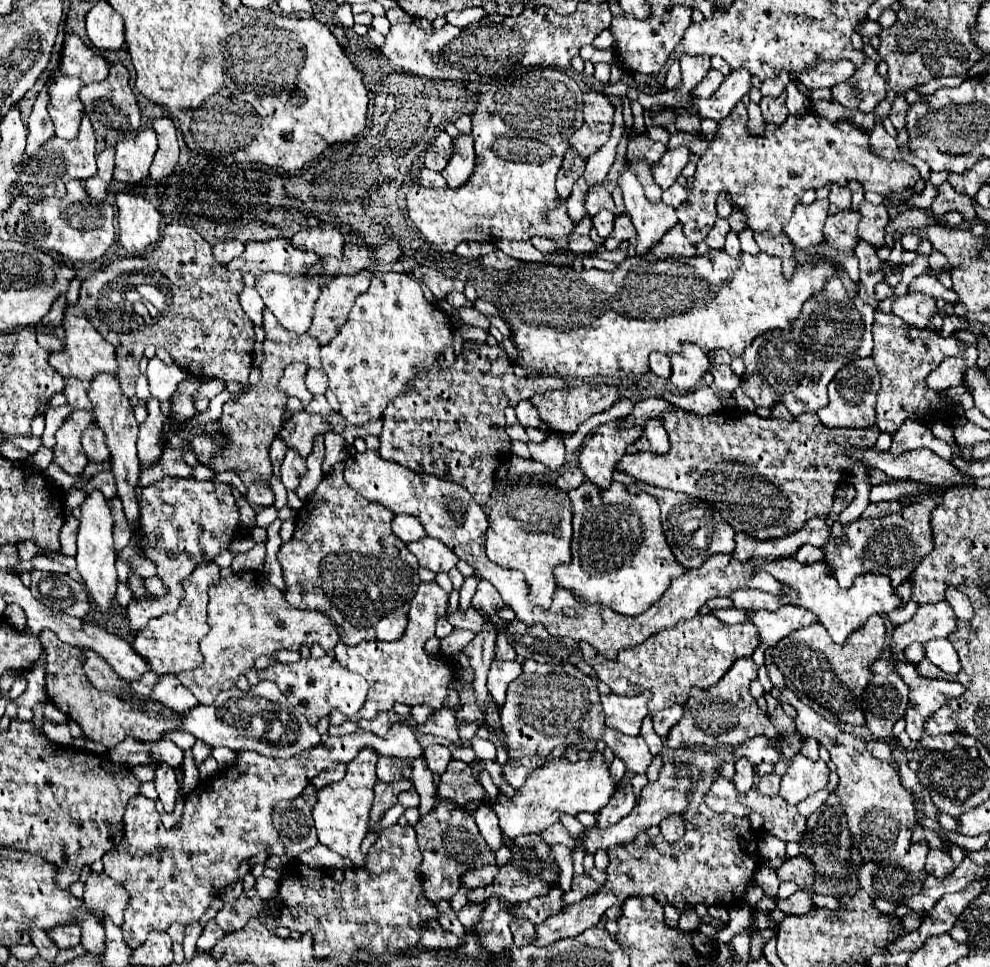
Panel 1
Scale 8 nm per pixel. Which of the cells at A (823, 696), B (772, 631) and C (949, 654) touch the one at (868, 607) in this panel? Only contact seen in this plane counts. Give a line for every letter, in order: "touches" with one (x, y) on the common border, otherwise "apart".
A: touches (851, 634)
B: touches (803, 608)
C: apart

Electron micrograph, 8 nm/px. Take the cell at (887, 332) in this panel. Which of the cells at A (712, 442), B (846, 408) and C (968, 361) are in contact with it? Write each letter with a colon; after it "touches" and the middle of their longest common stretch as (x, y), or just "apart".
A: touches (878, 428)
B: touches (879, 388)
C: touches (942, 361)

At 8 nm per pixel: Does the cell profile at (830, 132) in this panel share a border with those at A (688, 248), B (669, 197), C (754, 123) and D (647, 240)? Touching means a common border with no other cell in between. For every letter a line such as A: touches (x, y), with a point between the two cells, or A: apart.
A: touches (685, 233)
B: touches (685, 200)
C: touches (747, 128)
D: touches (677, 215)

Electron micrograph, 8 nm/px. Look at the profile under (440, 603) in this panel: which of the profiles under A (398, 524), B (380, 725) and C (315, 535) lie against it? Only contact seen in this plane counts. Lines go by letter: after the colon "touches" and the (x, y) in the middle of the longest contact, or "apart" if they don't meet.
A: apart
B: touches (372, 717)
C: touches (383, 640)

